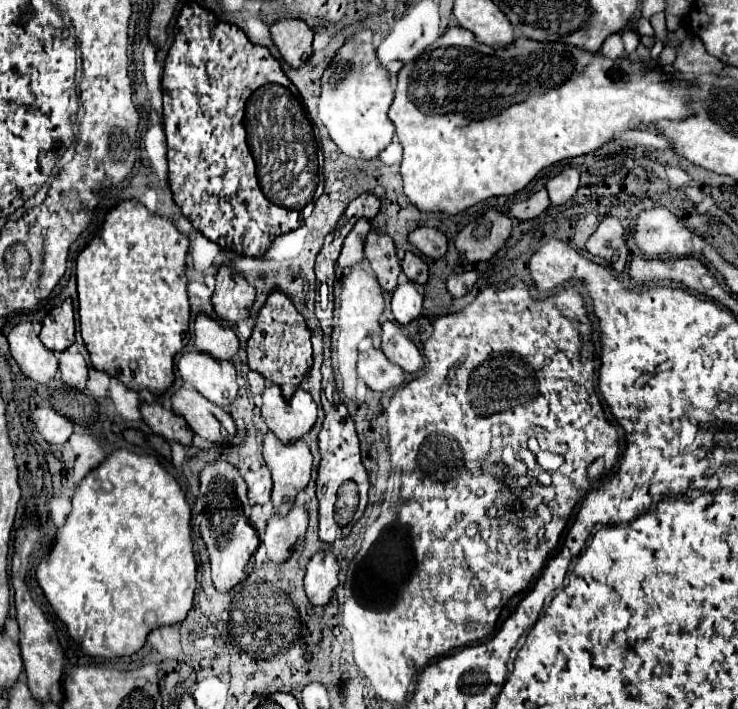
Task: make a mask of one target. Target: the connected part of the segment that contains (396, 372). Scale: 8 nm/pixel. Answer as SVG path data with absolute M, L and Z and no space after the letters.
M371 339L359 343L357 373L367 383L369 389L379 393L395 389L405 381L403 369L389 363L389 359L379 349L371 347Z

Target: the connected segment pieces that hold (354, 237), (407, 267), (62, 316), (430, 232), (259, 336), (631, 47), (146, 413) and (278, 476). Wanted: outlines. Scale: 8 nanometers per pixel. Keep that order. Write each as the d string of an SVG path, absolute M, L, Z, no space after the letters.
M359 219L355 223L355 227L351 229L351 233L347 235L347 239L343 243L343 249L341 249L341 255L339 255L339 261L337 261L339 267L347 269L347 267L353 267L353 265L357 265L365 259L363 245L365 245L369 229L371 229L371 225L369 225L367 219Z
M407 253L405 259L401 261L401 267L403 267L403 273L405 273L405 277L409 281L413 281L417 285L425 285L425 281L427 281L427 265L419 255Z
M67 299L61 307L55 307L45 317L39 337L43 345L51 351L65 351L75 343L75 319L71 299Z
M419 227L409 233L409 243L429 259L439 259L447 253L447 239L439 229Z
M275 291L263 305L253 335L247 341L247 363L251 371L257 371L269 383L279 385L285 401L289 401L297 387L301 385L301 381L309 377L313 363L311 333L305 325L305 319L297 313L295 305L287 299L287 295Z
M626 29L622 32L622 40L626 53L631 54L637 49L640 43L640 36L635 31Z
M141 403L141 415L143 415L143 421L163 439L191 447L193 431L191 427L187 427L187 421L183 421L183 417L161 407L159 403L157 405Z
M265 433L263 435L263 459L273 475L273 505L277 515L287 515L289 509L295 503L295 497L301 489L307 487L309 477L311 477L311 465L313 465L313 455L309 451L309 447L305 445L305 441L295 441L295 443L279 443L279 439L275 439L275 435Z

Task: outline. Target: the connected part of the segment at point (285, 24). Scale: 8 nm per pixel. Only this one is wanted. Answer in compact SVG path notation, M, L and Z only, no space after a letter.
M283 19L271 27L271 39L291 67L303 67L313 49L313 31L301 19Z

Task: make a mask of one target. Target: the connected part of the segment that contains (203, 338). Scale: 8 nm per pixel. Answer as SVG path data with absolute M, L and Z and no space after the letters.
M199 313L195 317L195 349L213 355L215 359L231 359L239 351L239 339L231 327L223 327L221 323L207 317L205 313Z

